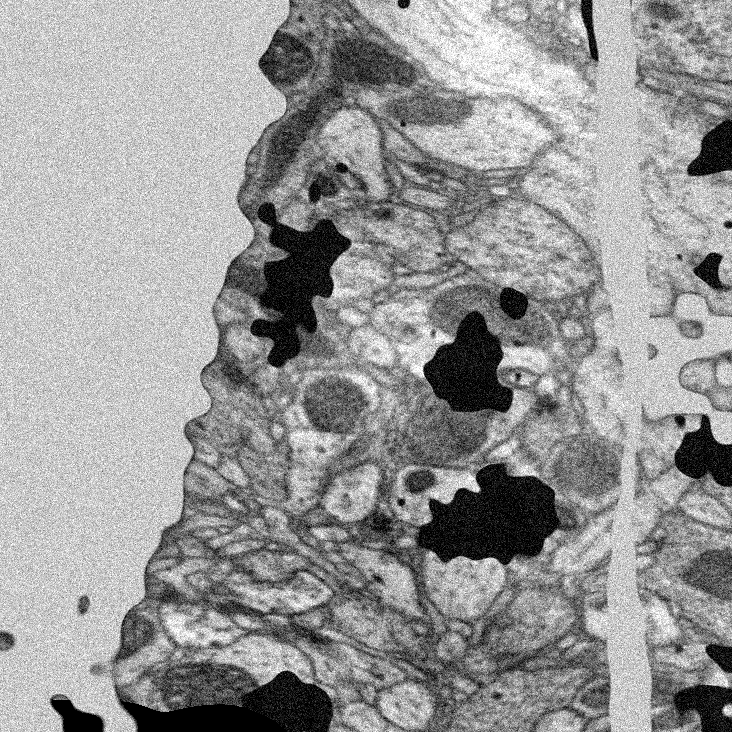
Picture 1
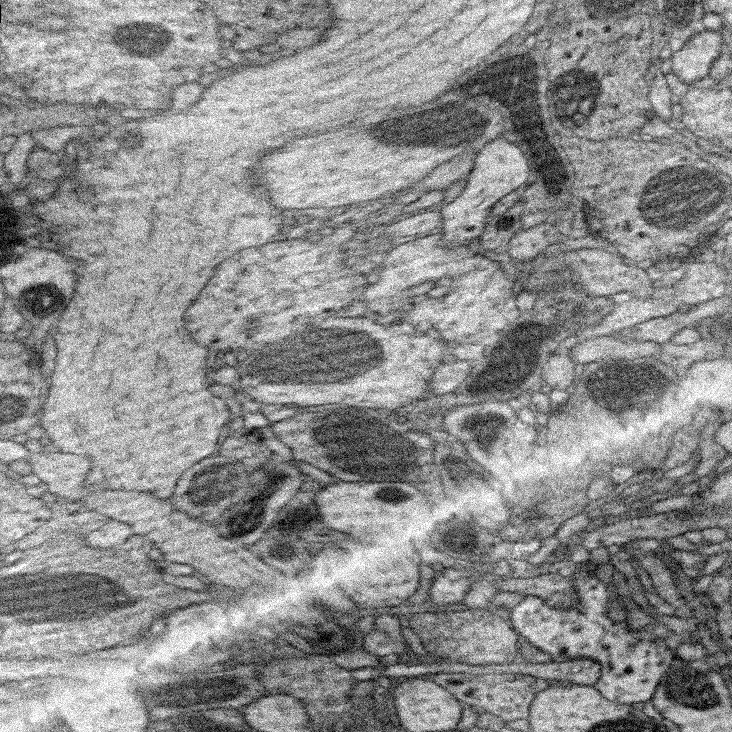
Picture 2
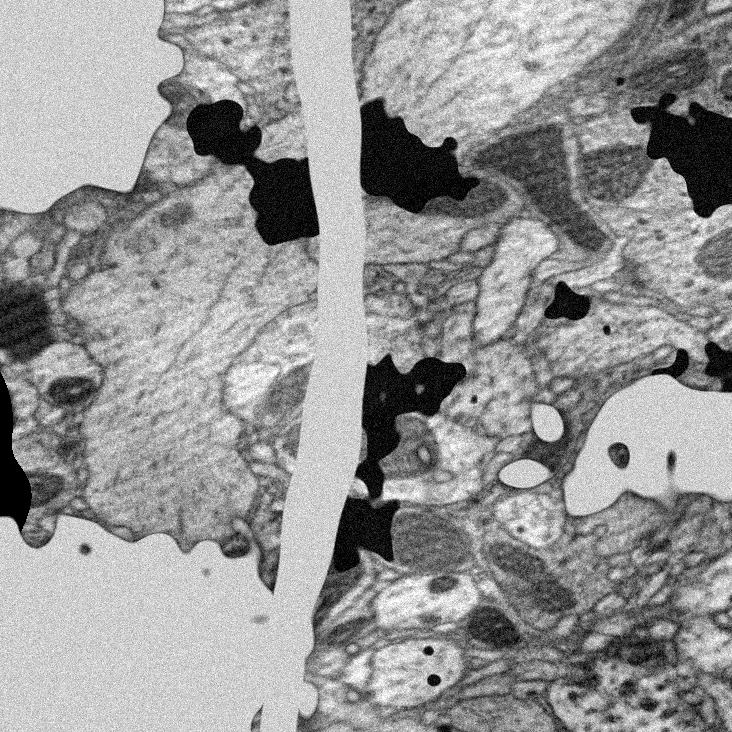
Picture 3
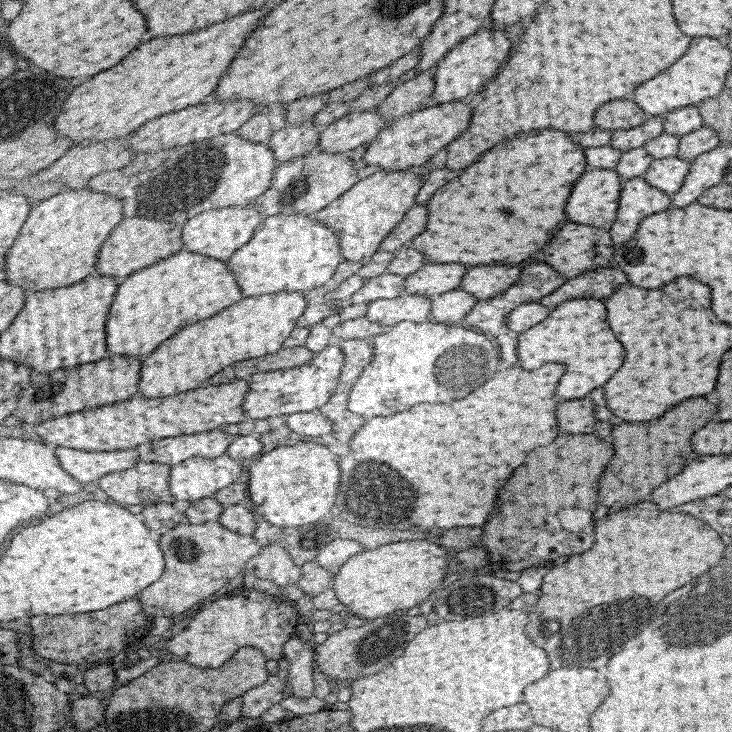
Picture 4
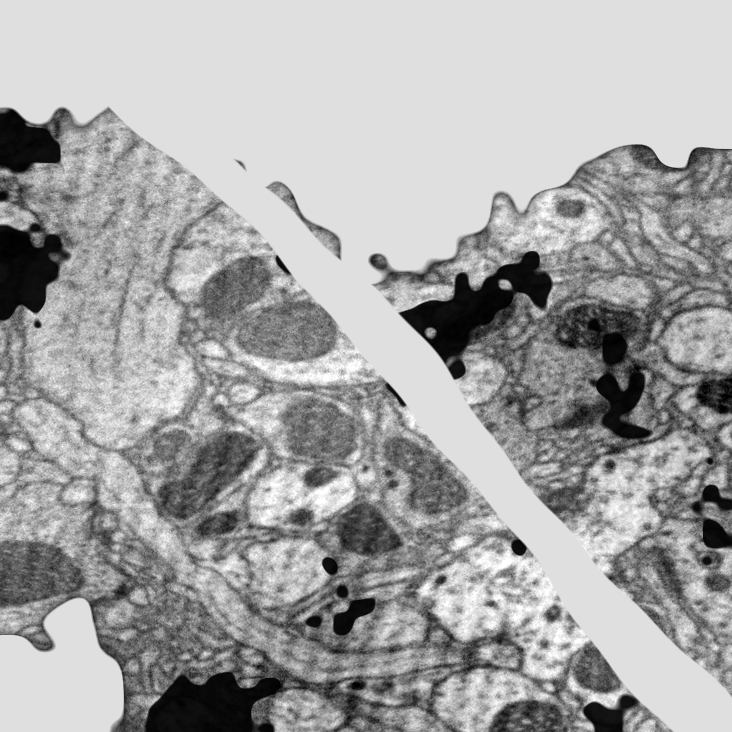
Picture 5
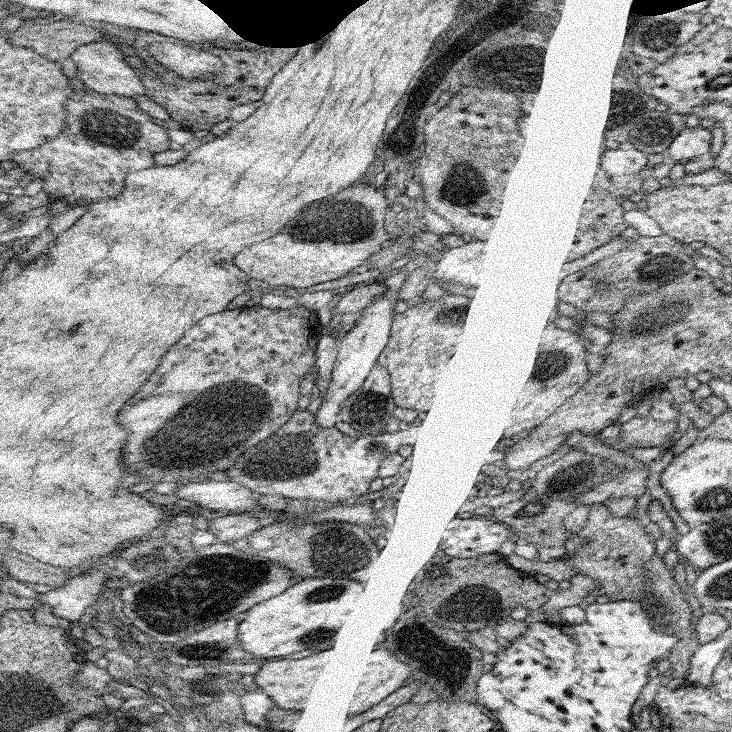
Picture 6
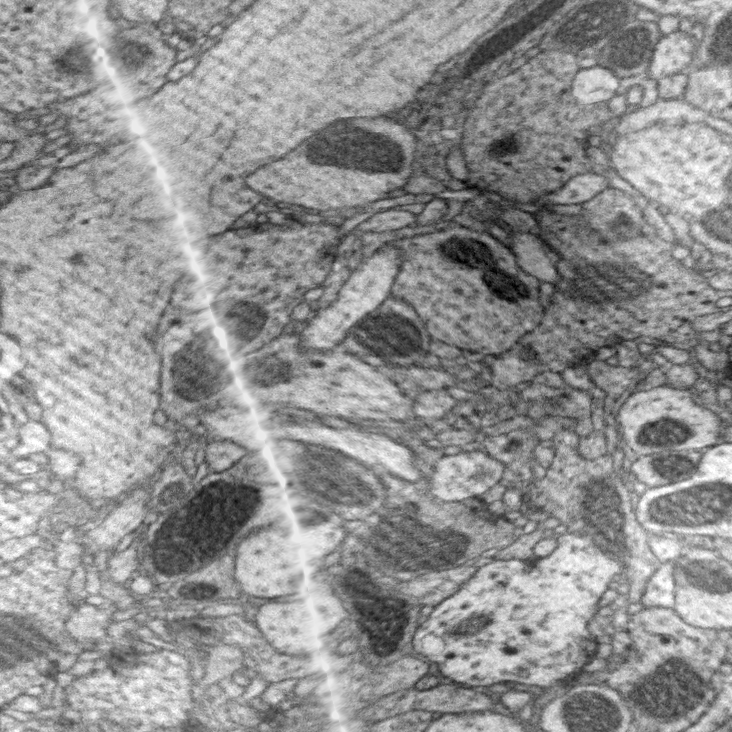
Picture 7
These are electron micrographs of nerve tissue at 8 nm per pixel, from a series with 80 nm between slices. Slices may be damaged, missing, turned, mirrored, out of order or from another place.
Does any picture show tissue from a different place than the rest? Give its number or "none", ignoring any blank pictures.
4

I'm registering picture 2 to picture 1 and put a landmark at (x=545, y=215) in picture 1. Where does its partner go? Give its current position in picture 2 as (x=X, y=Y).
(x=244, y=261)

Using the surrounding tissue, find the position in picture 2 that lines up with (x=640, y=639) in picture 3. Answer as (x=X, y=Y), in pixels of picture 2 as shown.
(x=614, y=553)

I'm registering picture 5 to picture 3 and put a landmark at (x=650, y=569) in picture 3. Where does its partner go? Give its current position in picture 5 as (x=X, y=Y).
(x=579, y=444)

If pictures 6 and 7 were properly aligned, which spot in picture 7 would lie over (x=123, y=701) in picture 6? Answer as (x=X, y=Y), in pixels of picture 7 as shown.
(x=121, y=643)

